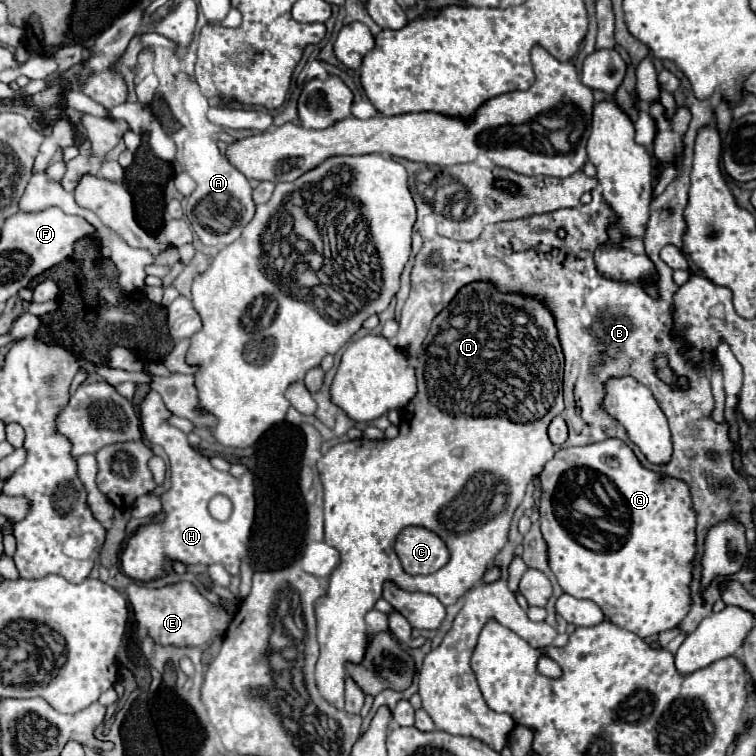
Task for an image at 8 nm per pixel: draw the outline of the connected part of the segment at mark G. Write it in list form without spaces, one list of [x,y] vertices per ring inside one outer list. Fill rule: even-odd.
[[[607,438],[605,442],[595,442],[589,446],[571,446],[571,448],[559,448],[555,456],[545,462],[541,474],[541,500],[539,500],[539,516],[541,516],[541,534],[547,544],[547,560],[549,568],[557,576],[559,586],[575,596],[575,598],[587,598],[593,600],[597,606],[601,606],[601,612],[605,614],[605,620],[613,622],[615,626],[621,626],[641,638],[673,630],[679,626],[679,622],[687,616],[691,610],[691,582],[693,582],[693,558],[695,558],[695,526],[697,526],[697,514],[693,514],[689,484],[681,482],[679,478],[669,478],[661,472],[645,468],[635,452],[619,438]]]

